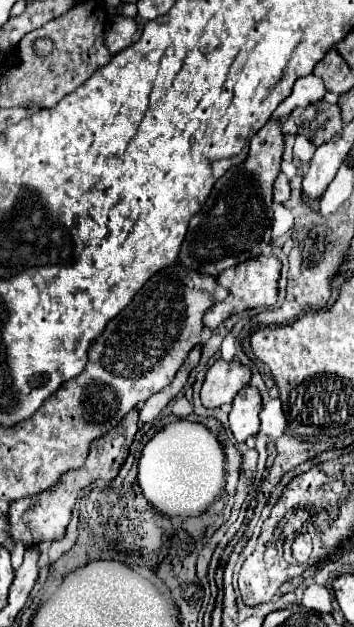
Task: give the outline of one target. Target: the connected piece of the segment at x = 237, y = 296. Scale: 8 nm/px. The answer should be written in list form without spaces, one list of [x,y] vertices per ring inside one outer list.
[[[272,253],[250,259],[242,265],[234,265],[234,269],[226,269],[226,273],[220,273],[216,277],[218,283],[222,283],[228,289],[228,297],[214,307],[210,307],[204,315],[204,327],[216,329],[224,319],[228,319],[234,313],[240,313],[244,309],[258,309],[258,307],[272,307],[278,299],[278,277],[280,277],[280,259]]]

